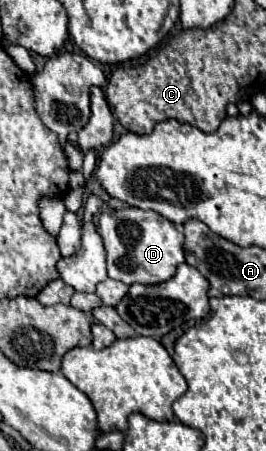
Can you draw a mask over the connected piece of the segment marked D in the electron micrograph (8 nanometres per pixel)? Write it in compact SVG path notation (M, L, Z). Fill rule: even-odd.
M138 207L106 209L98 217L98 233L104 241L108 277L126 285L158 285L168 281L180 263L184 263L184 235L166 217Z

